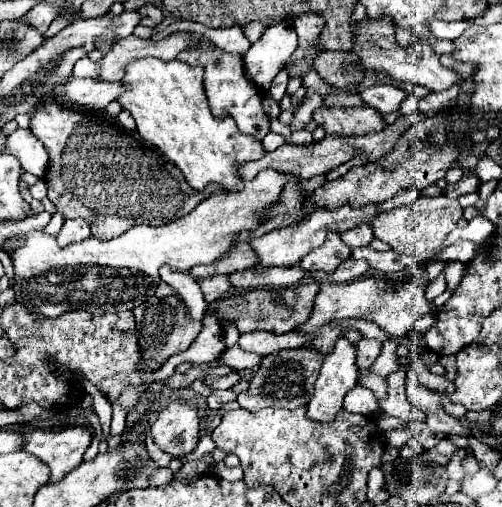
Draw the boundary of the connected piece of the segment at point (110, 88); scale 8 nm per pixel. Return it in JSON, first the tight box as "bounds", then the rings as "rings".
{"bounds":[61,77,123,111],"rings":[[[69,77],[69,81],[63,85],[61,99],[63,103],[69,103],[73,107],[81,107],[81,109],[85,107],[89,111],[97,111],[97,109],[105,109],[121,93],[123,93],[121,83]]]}

